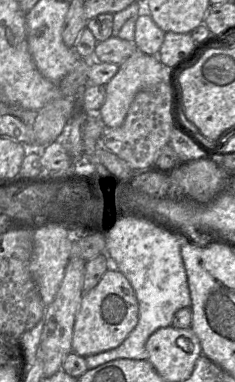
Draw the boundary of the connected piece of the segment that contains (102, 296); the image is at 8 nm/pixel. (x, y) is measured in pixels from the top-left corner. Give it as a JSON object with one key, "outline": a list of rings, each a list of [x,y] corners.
{"outline":[[[111,266],[100,282],[83,294],[73,328],[72,351],[87,357],[118,347],[137,325],[138,314],[138,301],[130,282]]]}

